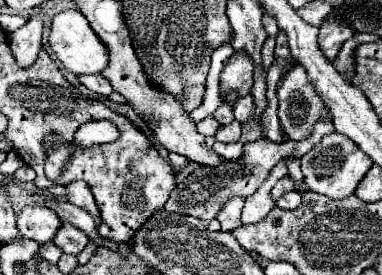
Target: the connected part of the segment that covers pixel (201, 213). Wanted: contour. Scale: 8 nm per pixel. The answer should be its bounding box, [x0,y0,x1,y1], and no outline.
[165,121,333,221]

